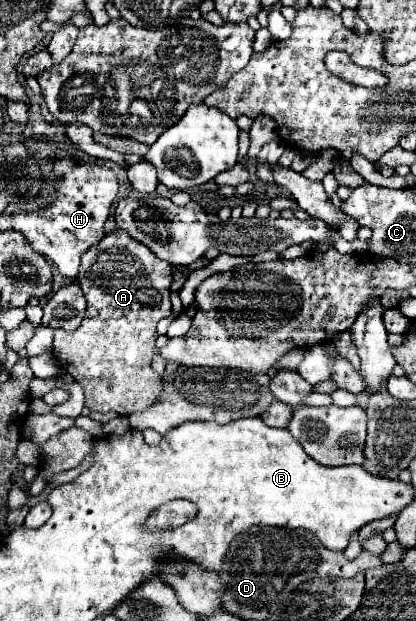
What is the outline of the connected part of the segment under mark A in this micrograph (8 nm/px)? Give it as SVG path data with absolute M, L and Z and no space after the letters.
M122 229L106 235L98 245L88 249L80 265L80 287L88 301L86 317L80 329L66 333L56 329L54 335L54 357L60 363L62 371L72 375L84 389L86 407L90 411L114 411L120 415L130 415L134 411L146 411L158 403L162 393L162 381L152 371L152 357L156 351L156 325L160 319L172 313L170 289L172 267L170 263L158 259L146 245L132 241Z

